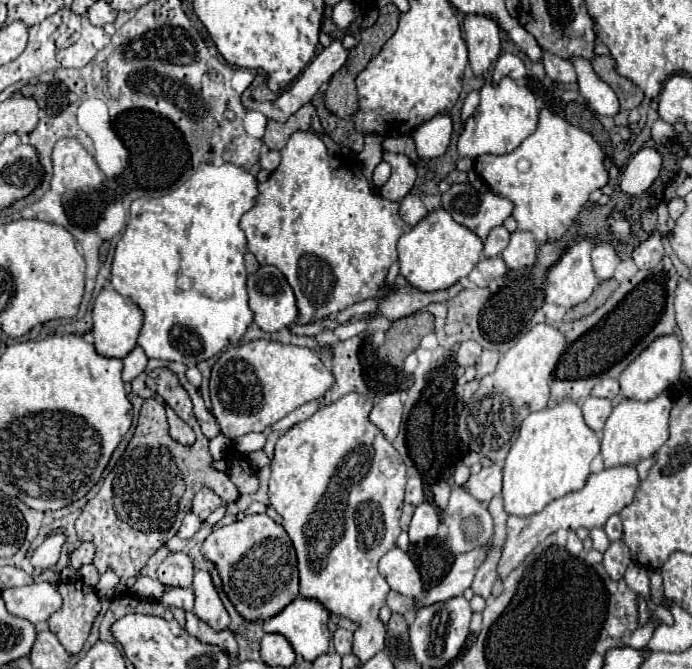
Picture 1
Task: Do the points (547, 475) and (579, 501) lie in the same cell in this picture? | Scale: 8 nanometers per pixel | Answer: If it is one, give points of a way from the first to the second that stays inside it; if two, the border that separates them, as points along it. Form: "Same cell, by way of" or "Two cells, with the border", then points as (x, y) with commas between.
Two cells, with the border (568, 494), (581, 490), (584, 487), (584, 484), (586, 484), (586, 480), (588, 479), (588, 476), (590, 476), (591, 473)

